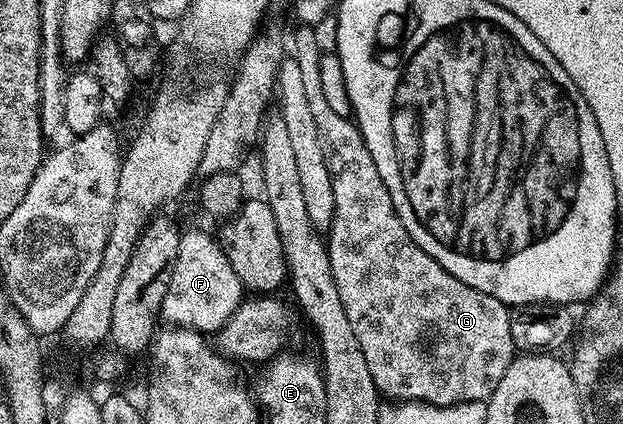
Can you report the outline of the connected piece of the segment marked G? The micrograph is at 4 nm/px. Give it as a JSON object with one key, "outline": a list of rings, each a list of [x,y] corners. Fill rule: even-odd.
{"outline":[[[300,23],[295,33],[289,36],[289,52],[301,69],[303,86],[305,89],[305,99],[309,101],[309,107],[313,114],[314,124],[317,125],[317,139],[321,141],[321,154],[325,154],[325,167],[329,170],[329,182],[333,182],[333,222],[329,229],[329,235],[325,238],[327,253],[329,254],[329,266],[333,274],[333,282],[337,286],[337,294],[341,294],[341,306],[345,306],[345,315],[349,317],[349,322],[353,325],[353,334],[357,334],[357,342],[361,342],[361,354],[365,354],[365,362],[369,366],[369,374],[373,374],[373,382],[377,386],[380,397],[391,402],[418,402],[421,404],[440,404],[442,408],[450,404],[464,404],[465,402],[485,402],[497,390],[497,382],[505,378],[505,370],[509,370],[511,361],[517,355],[517,349],[513,342],[513,334],[509,334],[509,318],[511,313],[508,305],[502,304],[495,296],[485,294],[481,290],[473,290],[473,286],[465,286],[461,278],[453,278],[449,270],[437,263],[413,238],[409,238],[409,230],[401,222],[397,210],[393,206],[393,198],[389,198],[389,190],[377,174],[377,166],[373,166],[373,154],[363,141],[363,135],[359,132],[359,126],[354,119],[345,118],[332,111],[328,105],[328,100],[324,97],[324,88],[321,87],[321,58],[323,52],[319,48],[319,36],[314,27],[310,24]]]}

